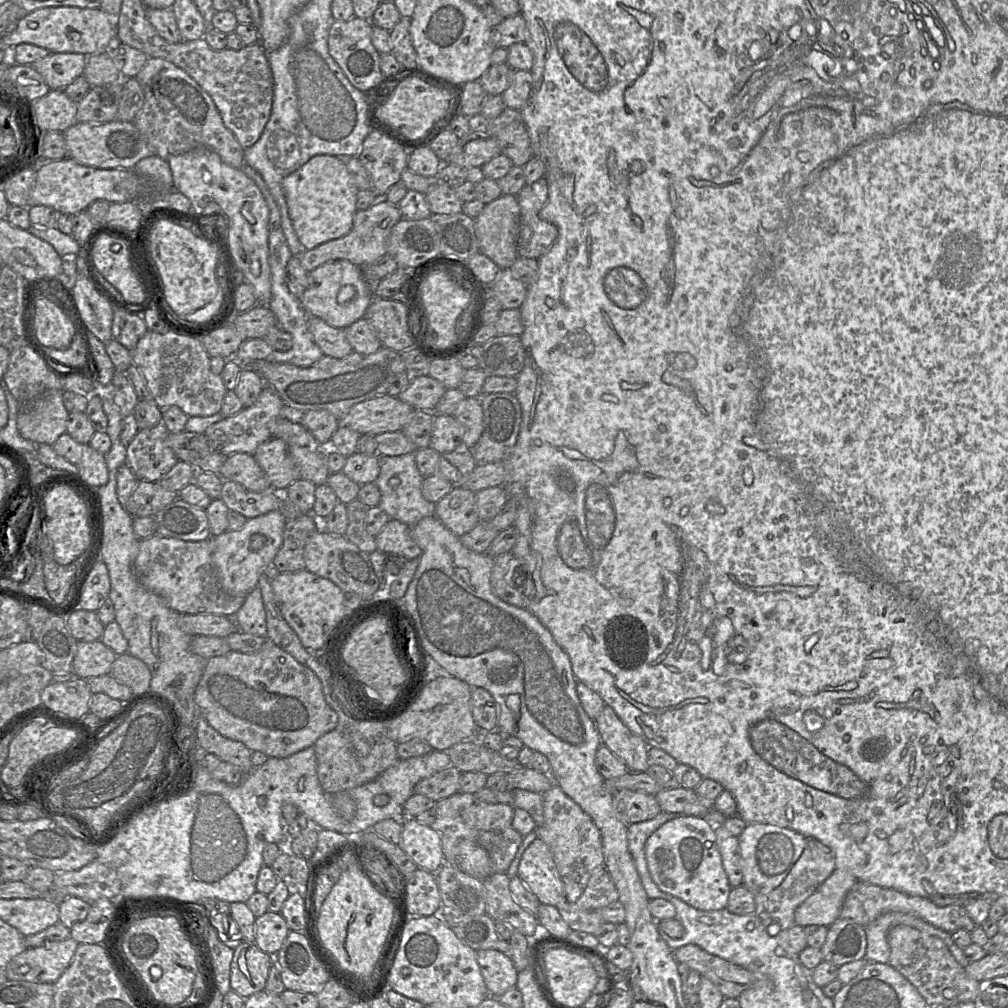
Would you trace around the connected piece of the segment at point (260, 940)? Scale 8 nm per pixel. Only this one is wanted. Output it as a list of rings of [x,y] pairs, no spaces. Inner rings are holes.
[[[267,911],[255,920],[255,944],[269,955],[276,955],[290,932],[280,912]]]

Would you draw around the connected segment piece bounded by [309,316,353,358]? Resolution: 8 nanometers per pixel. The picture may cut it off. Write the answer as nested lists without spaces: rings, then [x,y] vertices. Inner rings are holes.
[[[311,316],[309,330],[324,355],[344,358],[353,352],[343,329],[330,326],[322,319]]]

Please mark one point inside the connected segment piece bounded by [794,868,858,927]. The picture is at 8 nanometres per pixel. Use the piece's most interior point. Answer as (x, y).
(823, 906)

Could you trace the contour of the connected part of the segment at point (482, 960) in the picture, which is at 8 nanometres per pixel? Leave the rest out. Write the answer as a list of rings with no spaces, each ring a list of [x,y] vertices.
[[[475,950],[485,985],[490,996],[500,997],[516,987],[518,972],[513,961],[499,950]]]

